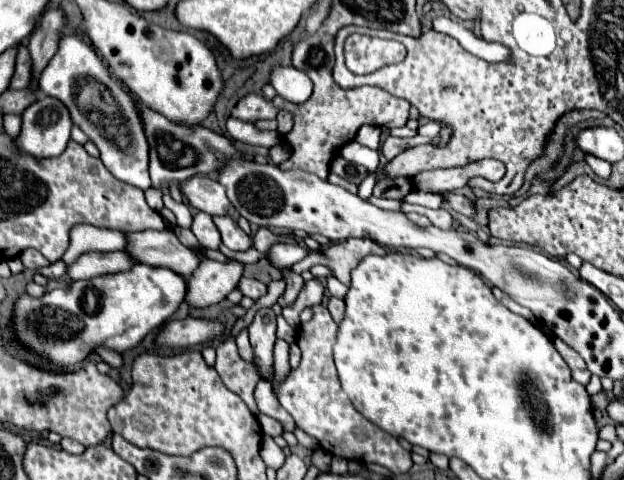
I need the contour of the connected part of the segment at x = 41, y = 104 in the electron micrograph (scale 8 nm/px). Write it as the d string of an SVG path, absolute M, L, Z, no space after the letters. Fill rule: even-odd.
M40 96L22 114L22 134L18 146L34 158L52 158L66 150L70 142L72 120L68 108L48 96ZM42 112L42 116L40 116Z

